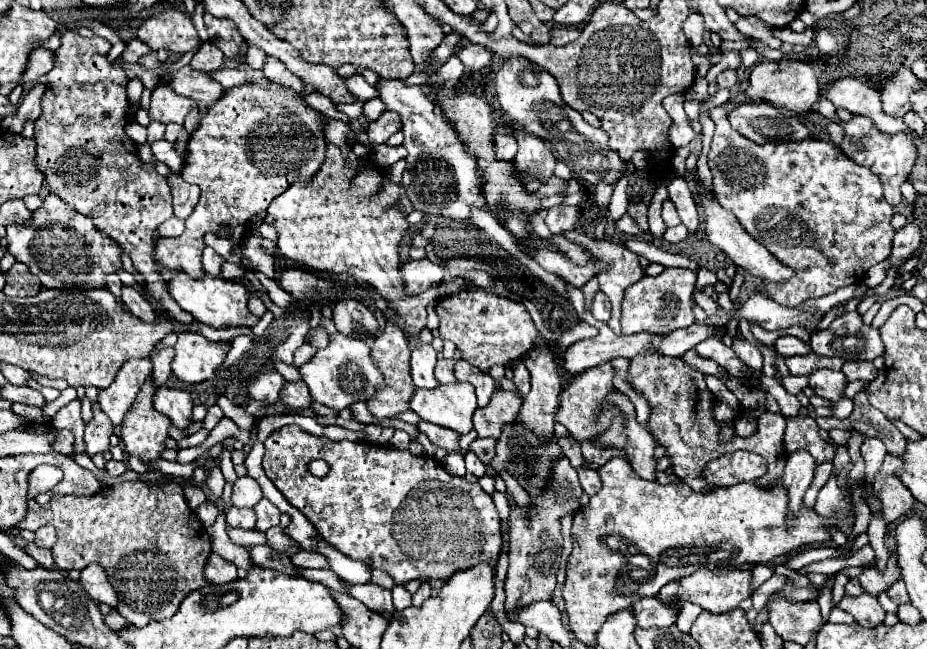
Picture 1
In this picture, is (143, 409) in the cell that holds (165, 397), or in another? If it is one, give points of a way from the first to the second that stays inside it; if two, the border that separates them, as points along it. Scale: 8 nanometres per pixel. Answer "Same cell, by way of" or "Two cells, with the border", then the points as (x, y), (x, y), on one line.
Two cells, with the border (156, 387), (155, 395), (153, 398), (154, 409), (156, 409), (156, 411), (159, 411), (161, 414), (167, 415), (172, 420), (173, 425)

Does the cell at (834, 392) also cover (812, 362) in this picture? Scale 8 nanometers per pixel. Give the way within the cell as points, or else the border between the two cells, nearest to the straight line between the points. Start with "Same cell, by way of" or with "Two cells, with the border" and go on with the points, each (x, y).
Two cells, with the border (809, 376), (814, 371), (823, 368), (841, 370)

